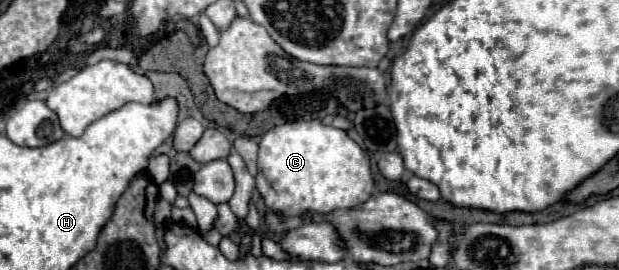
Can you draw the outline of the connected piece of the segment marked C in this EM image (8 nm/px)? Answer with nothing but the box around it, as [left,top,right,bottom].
[255,120,373,216]

